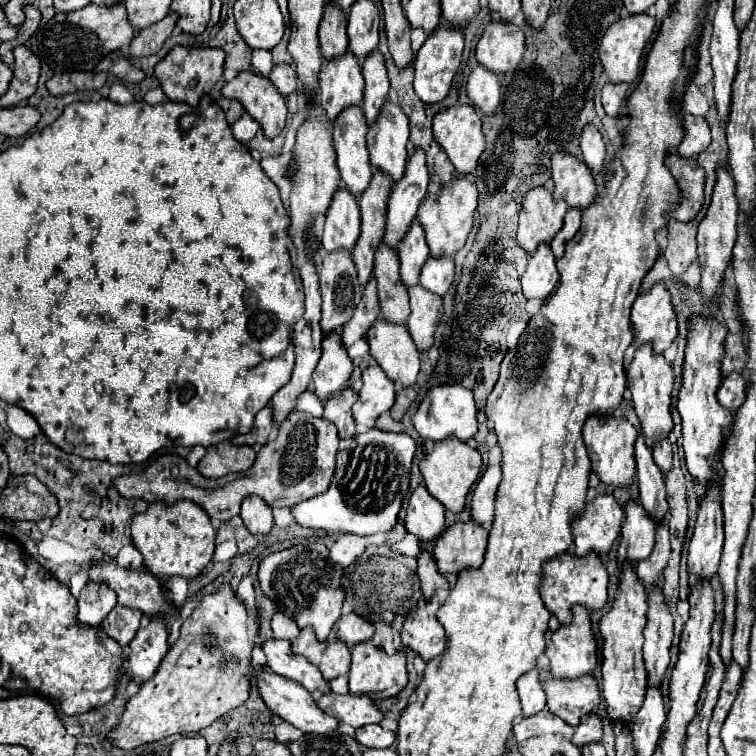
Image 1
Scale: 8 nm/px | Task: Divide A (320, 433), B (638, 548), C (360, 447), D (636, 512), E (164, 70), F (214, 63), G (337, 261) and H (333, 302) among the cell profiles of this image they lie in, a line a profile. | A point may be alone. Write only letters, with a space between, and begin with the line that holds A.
A
B D
C
E F
G H

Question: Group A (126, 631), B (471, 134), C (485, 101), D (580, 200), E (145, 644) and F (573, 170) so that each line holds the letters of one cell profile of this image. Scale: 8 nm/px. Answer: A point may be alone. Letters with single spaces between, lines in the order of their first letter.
A
B
C
D F
E

